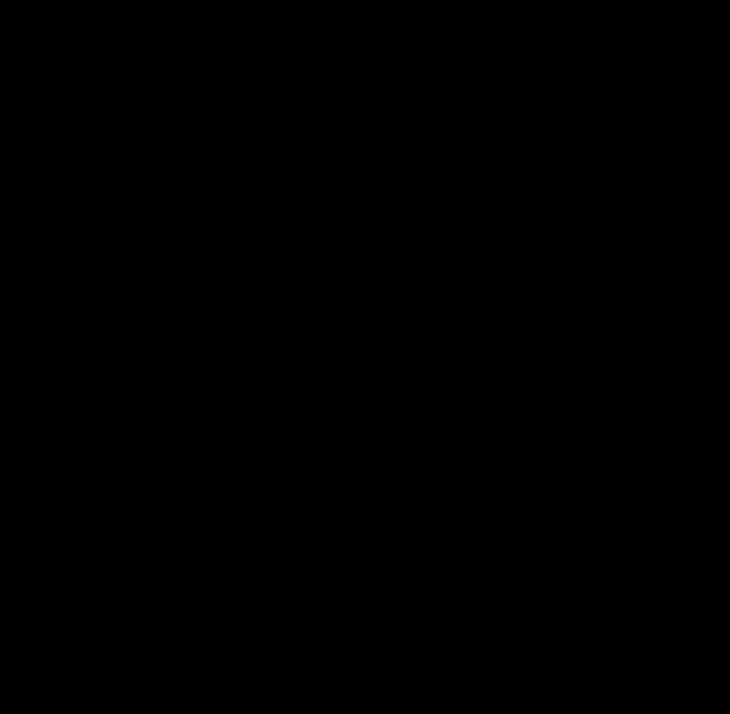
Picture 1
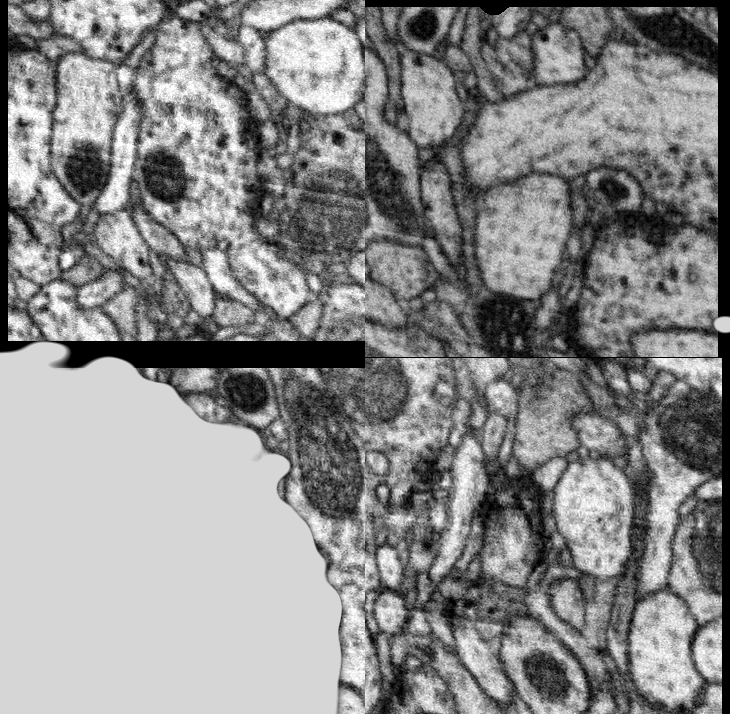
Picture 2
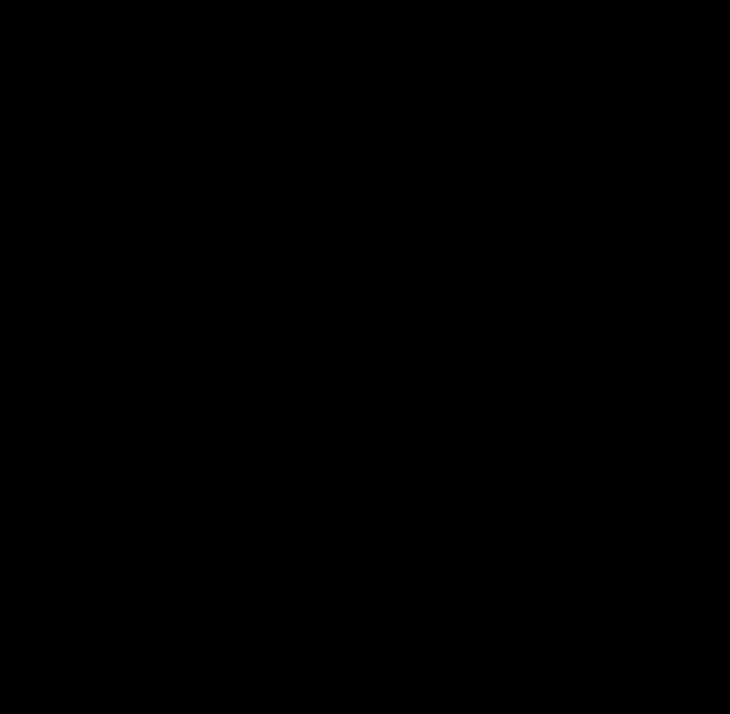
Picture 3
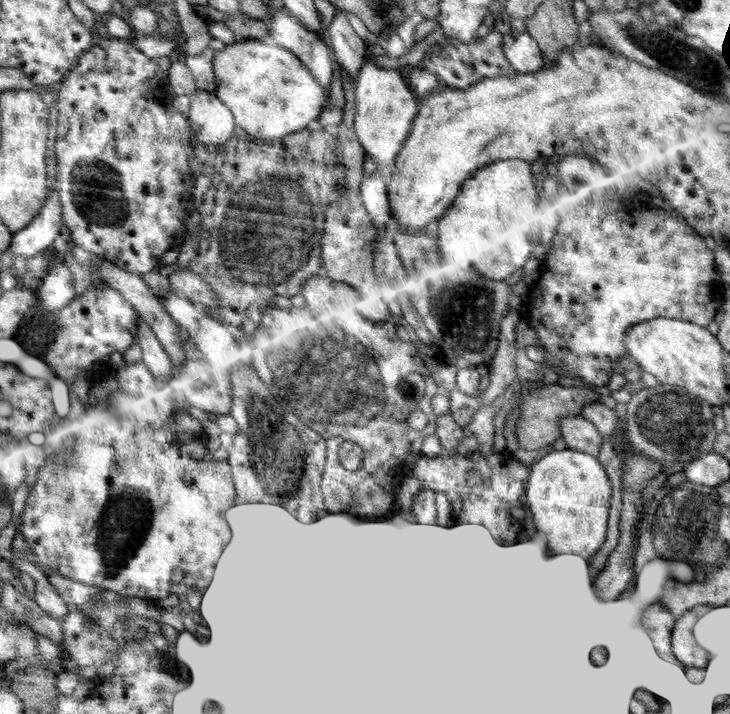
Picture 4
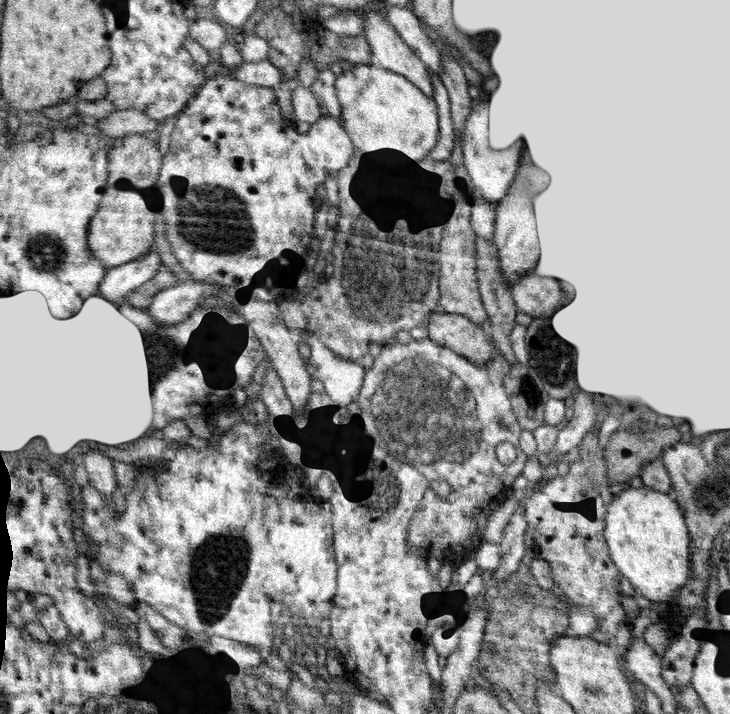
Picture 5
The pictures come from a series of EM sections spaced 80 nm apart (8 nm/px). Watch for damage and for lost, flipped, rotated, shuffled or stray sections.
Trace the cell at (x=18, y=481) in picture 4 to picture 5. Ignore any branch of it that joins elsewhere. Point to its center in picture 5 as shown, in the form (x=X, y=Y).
(x=100, y=467)

